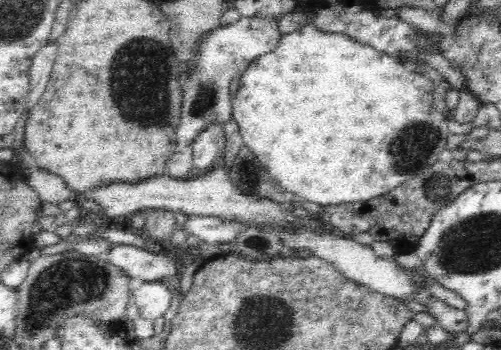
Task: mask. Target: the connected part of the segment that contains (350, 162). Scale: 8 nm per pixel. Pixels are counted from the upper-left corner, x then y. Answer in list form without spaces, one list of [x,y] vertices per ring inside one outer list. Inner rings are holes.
[[[313,25],[301,26],[294,32],[283,34],[271,52],[254,58],[241,74],[239,81],[238,92],[232,98],[232,115],[243,137],[244,146],[259,160],[269,177],[281,188],[285,188],[286,193],[293,196],[301,194],[299,199],[313,202],[322,208],[360,203],[384,196],[405,180],[411,180],[425,168],[433,166],[447,147],[450,134],[447,132],[445,119],[434,107],[434,95],[439,91],[439,88],[435,88],[435,80],[411,70],[403,62],[387,56],[384,52],[351,40],[347,35],[331,34]]]

